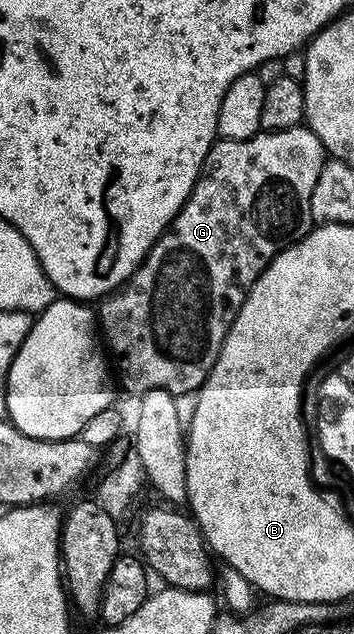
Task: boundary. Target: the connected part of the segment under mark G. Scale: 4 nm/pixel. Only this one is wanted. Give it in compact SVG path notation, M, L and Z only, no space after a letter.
M306 125L291 127L285 131L261 130L249 139L217 138L212 148L206 153L204 168L200 170L200 176L196 178L190 197L184 202L180 212L172 218L167 231L148 250L148 256L140 262L140 267L125 281L123 287L119 287L112 294L99 300L98 327L111 358L114 363L114 358L116 358L116 363L120 366L119 386L121 383L133 397L145 395L150 389L166 389L170 394L178 396L191 391L197 392L203 387L214 361L218 361L218 353L226 341L226 333L230 333L230 325L234 325L250 289L256 284L260 274L271 265L277 255L282 254L293 243L299 243L309 231L313 230L314 220L310 209L310 197L314 193L314 185L318 185L318 173L322 173L322 165L325 162L326 152L322 141Z

